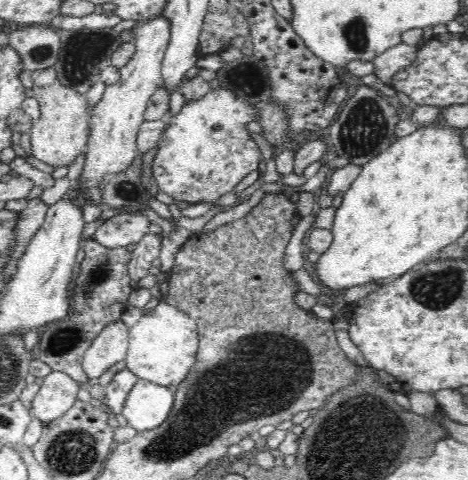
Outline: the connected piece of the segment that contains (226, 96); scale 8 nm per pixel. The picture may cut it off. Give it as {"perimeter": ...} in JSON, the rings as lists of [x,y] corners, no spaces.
{"perimeter":[[[211,89],[207,94],[204,94],[201,98],[197,100],[187,101],[181,111],[177,114],[170,115],[167,120],[167,127],[162,134],[162,138],[158,140],[157,143],[157,152],[155,152],[155,158],[153,158],[153,164],[151,164],[151,172],[153,172],[153,180],[157,182],[159,186],[159,192],[163,194],[169,194],[173,199],[178,202],[186,202],[187,204],[191,203],[201,203],[201,202],[213,202],[214,200],[219,200],[219,198],[228,192],[233,192],[233,188],[247,176],[247,174],[253,172],[258,167],[258,164],[262,161],[266,161],[269,156],[272,156],[274,153],[271,152],[269,155],[262,152],[262,148],[259,147],[259,142],[256,140],[256,137],[245,129],[245,124],[249,122],[254,122],[252,116],[254,115],[254,108],[252,108],[251,102],[246,102],[246,100],[239,100],[235,98],[235,95],[228,90]]]}

